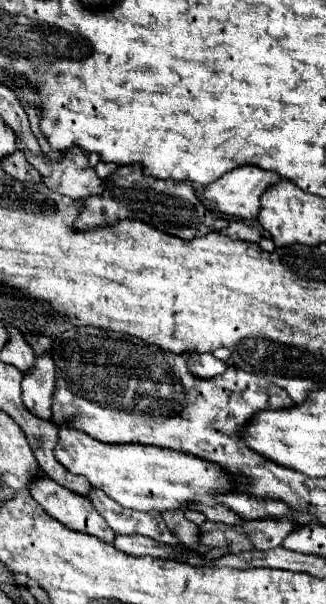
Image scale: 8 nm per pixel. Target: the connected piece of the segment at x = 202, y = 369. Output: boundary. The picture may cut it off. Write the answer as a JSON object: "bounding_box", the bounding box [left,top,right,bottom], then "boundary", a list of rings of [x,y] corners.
{"bounding_box":[186,354,226,378],"boundary":[[[190,354],[186,364],[190,374],[194,374],[196,378],[214,378],[216,374],[226,370],[226,364],[212,354]]]}

